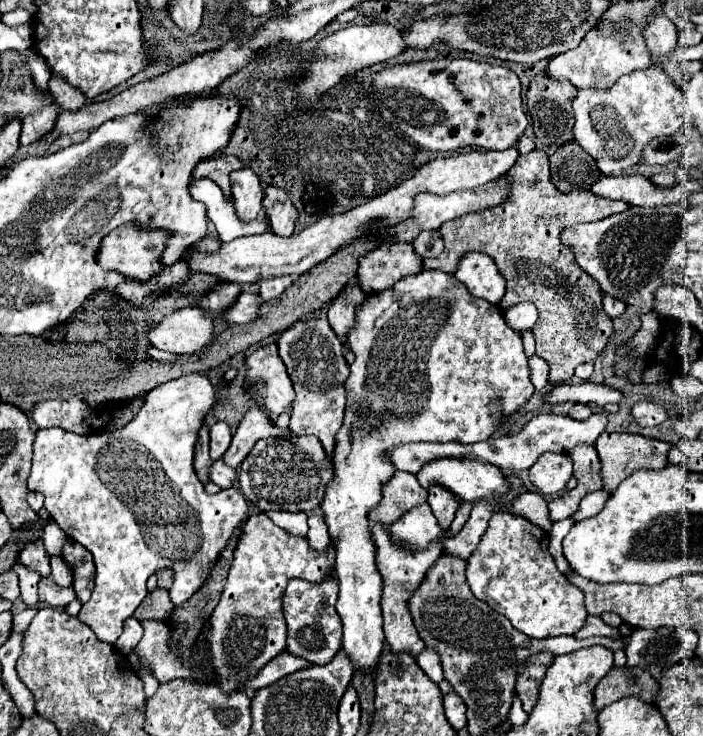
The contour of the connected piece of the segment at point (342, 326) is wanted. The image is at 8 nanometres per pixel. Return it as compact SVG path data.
M349 284L349 288L345 288L345 292L341 292L339 298L333 300L327 316L329 316L329 324L331 328L335 330L335 334L345 342L347 340L347 334L353 330L355 322L357 322L357 306L361 306L365 302L367 294L355 286L355 284Z

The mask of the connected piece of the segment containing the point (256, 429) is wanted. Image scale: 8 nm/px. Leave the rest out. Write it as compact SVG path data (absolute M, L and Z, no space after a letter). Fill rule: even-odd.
M251 408L245 418L241 420L233 440L231 440L231 446L229 450L225 452L223 456L223 462L231 468L237 468L243 458L251 452L251 448L255 446L257 440L261 438L271 438L271 436L285 436L285 434L291 434L291 432L283 432L279 430L275 424L269 422L267 418L269 414L261 412L261 408Z

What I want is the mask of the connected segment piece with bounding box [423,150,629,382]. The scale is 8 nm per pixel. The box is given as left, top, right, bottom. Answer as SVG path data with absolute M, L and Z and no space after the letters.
M533 150L531 154L519 156L517 162L511 166L511 170L507 174L503 174L503 178L509 184L509 196L493 208L463 214L461 218L445 222L439 228L439 232L443 236L444 250L437 258L424 259L423 268L439 269L453 274L465 252L477 250L477 252L489 254L497 262L501 274L507 278L507 288L505 288L507 292L503 296L501 306L509 308L525 302L525 300L537 304L539 320L533 326L533 336L537 342L537 356L541 356L543 360L549 362L549 368L551 368L549 382L567 382L569 378L573 378L573 372L579 364L595 362L599 358L601 350L607 346L607 342L613 334L613 322L603 312L603 302L601 302L603 294L599 290L599 284L577 264L573 250L567 244L563 244L561 232L565 228L577 226L581 222L593 222L593 220L601 220L601 218L613 216L617 212L623 212L629 208L629 204L623 200L595 196L589 190L573 190L569 194L559 192L551 184L549 156L543 150Z

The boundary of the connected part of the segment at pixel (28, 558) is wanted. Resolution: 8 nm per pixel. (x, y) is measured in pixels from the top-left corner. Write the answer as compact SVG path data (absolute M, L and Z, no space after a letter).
M41 540L33 542L33 544L27 544L27 548L23 550L23 554L19 556L19 564L29 568L29 570L35 570L39 576L49 576L51 570L49 570L49 558L45 556L45 548L41 544Z

